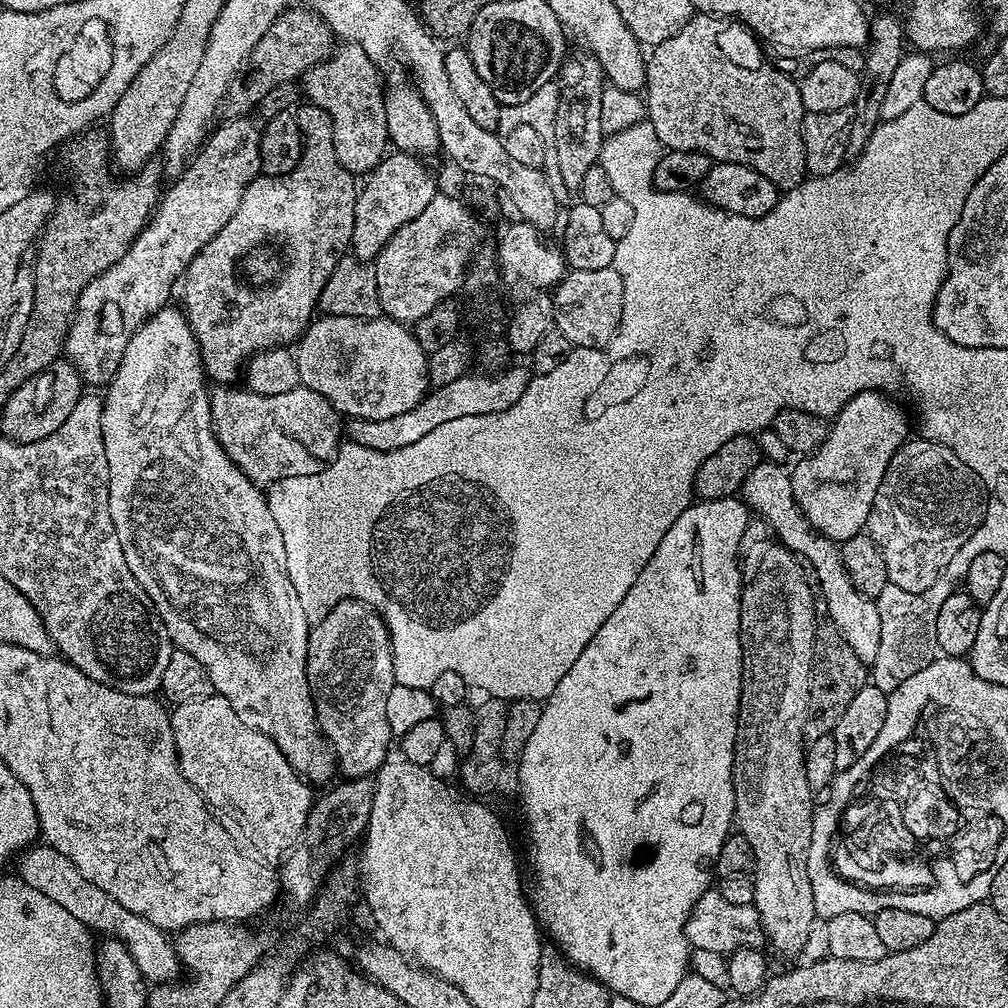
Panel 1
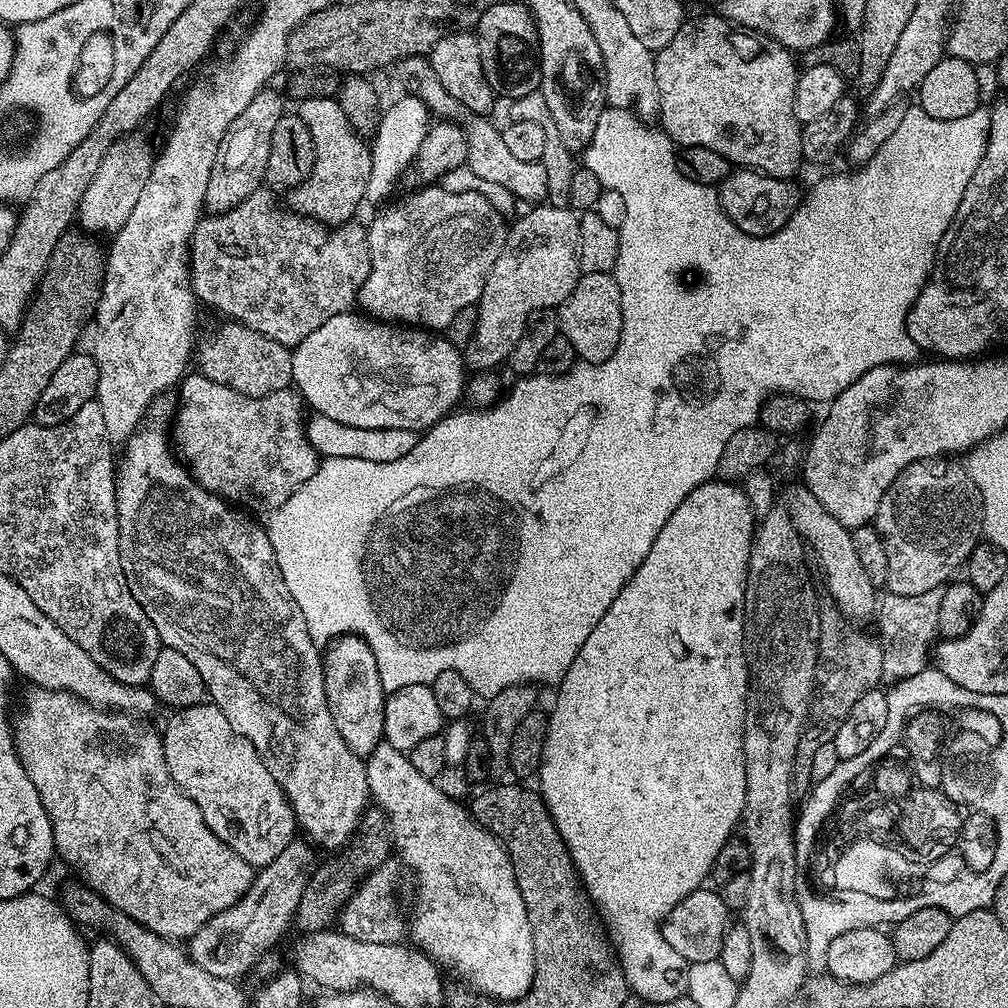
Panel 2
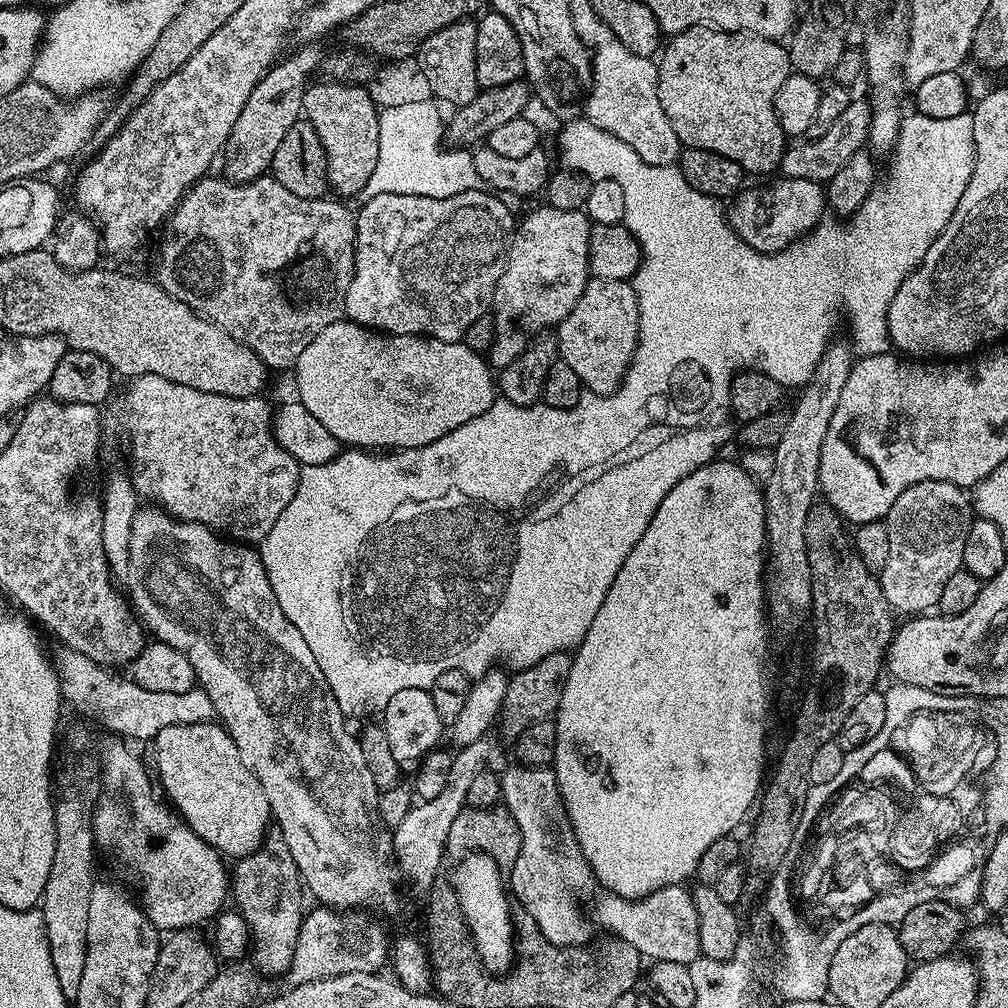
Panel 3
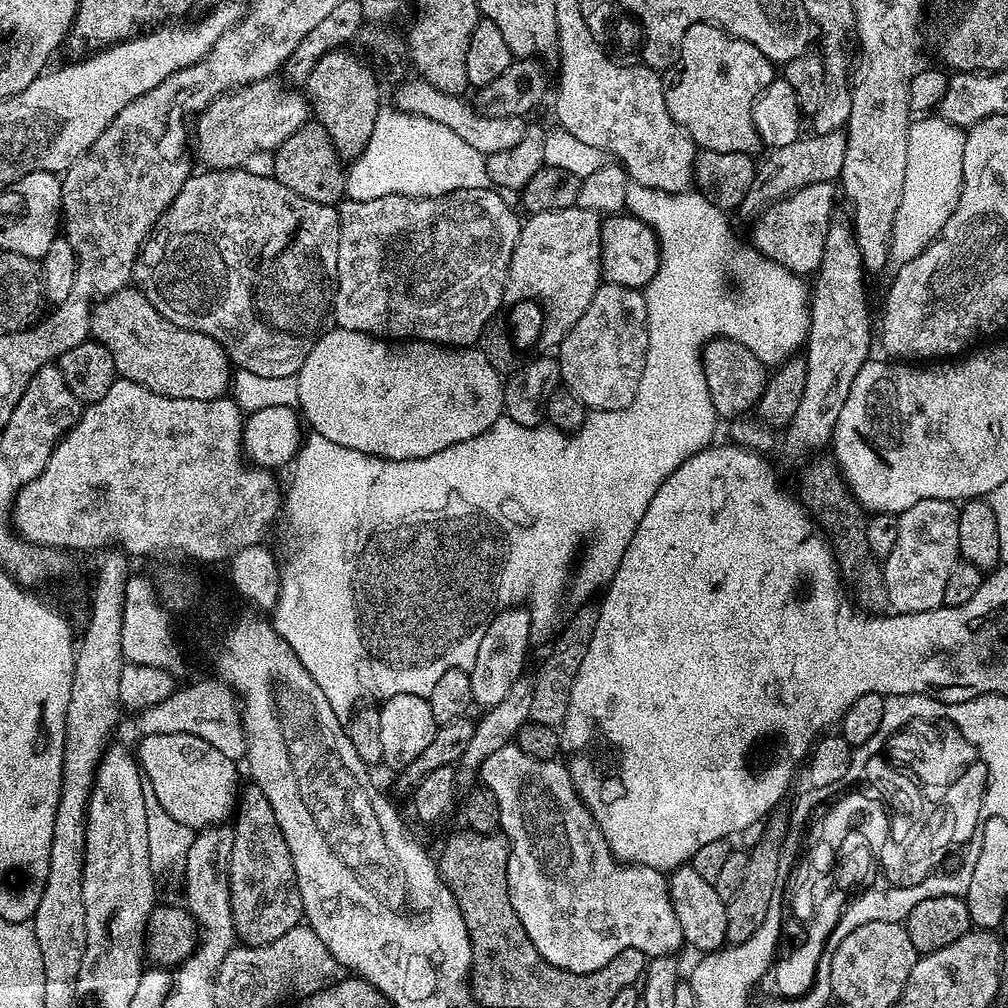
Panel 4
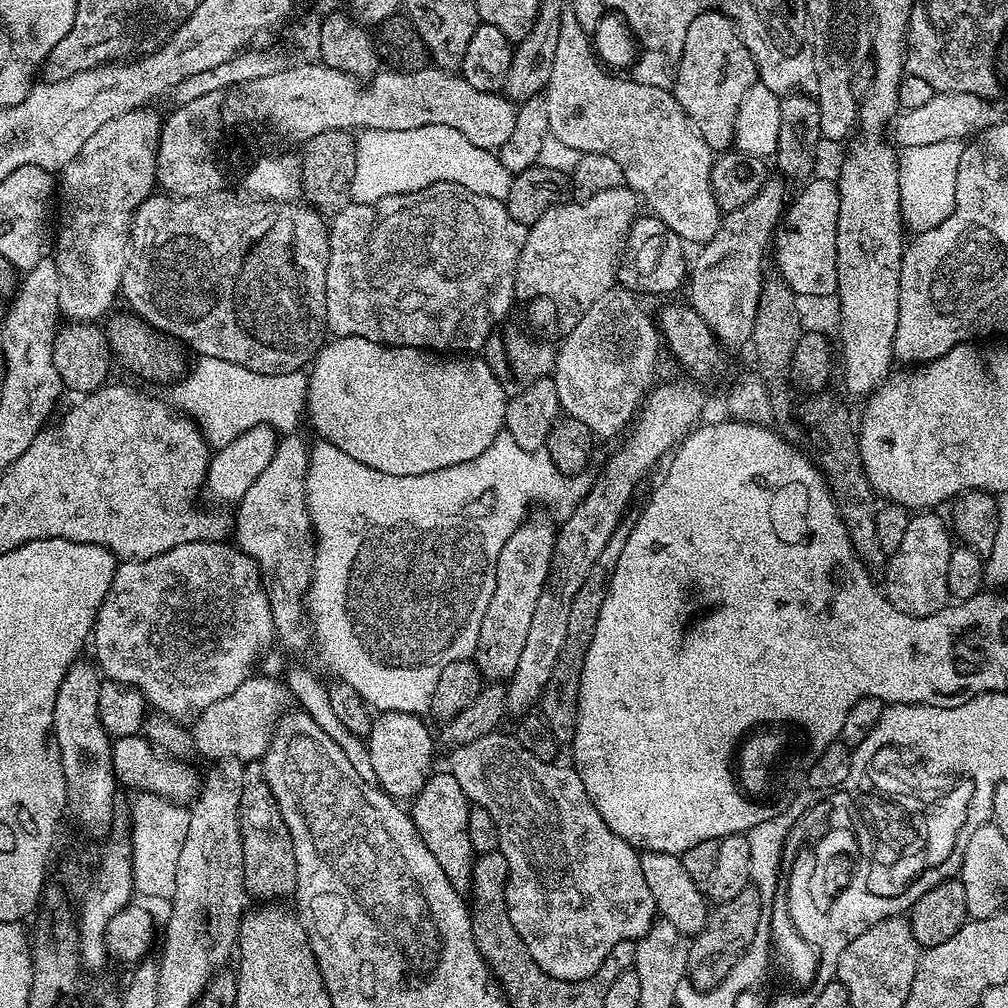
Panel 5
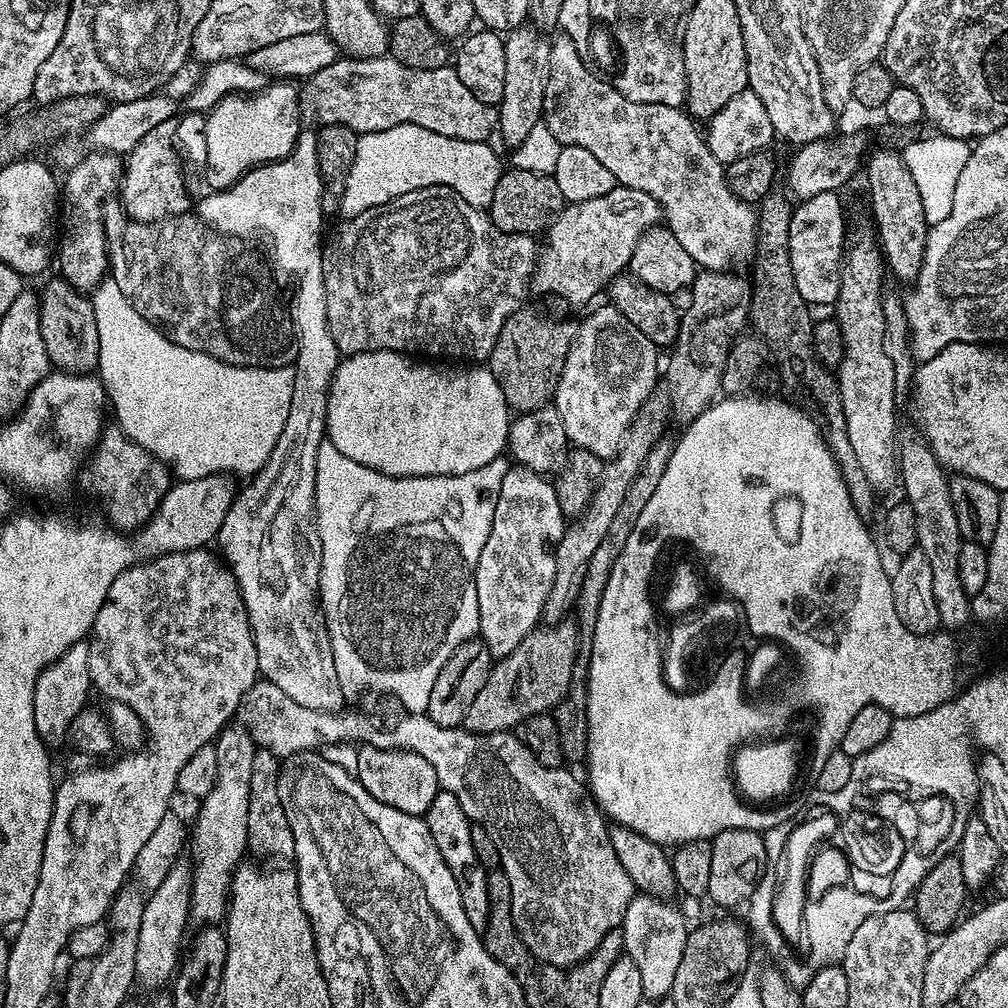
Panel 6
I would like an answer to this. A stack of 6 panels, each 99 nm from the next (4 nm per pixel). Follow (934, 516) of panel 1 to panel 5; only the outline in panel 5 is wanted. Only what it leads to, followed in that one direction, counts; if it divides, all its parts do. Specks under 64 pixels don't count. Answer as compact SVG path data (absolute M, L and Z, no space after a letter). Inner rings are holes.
M920 510L912 516L910 526L902 537L902 546L891 553L888 573L882 580L882 591L896 609L911 616L929 616L948 607L950 597L946 586L946 570L950 566L950 554L954 536L949 525L932 510Z

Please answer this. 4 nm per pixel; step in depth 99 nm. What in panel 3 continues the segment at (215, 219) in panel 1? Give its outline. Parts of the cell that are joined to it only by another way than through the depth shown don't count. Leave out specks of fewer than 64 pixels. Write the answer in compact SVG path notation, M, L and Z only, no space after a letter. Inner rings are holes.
M316 42L301 43L297 52L285 55L273 64L258 86L254 86L242 114L238 114L238 122L234 122L228 143L222 149L223 175L227 179L237 184L249 184L271 169L274 150L278 150L286 130L290 130L290 126L301 119L304 95L310 81L317 75L320 61L326 55L325 49L319 46Z

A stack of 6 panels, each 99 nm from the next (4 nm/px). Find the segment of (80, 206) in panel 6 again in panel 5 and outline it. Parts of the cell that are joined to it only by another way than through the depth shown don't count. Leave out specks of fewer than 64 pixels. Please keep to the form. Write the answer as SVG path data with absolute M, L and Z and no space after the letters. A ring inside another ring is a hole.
M147 107L135 108L133 112L124 112L118 118L110 118L110 122L106 122L106 126L102 126L92 135L86 142L86 146L82 146L82 150L78 150L78 154L69 164L62 169L58 176L58 200L60 196L60 229L54 232L54 259L56 261L56 269L58 270L58 290L60 291L60 314L65 321L75 322L77 324L90 324L93 322L103 321L103 316L112 308L116 296L121 295L120 283L122 282L122 274L127 266L127 254L129 246L129 228L132 227L132 216L148 196L153 195L156 183L156 151L158 150L158 142L160 141L160 125L162 116L156 112L148 112Z

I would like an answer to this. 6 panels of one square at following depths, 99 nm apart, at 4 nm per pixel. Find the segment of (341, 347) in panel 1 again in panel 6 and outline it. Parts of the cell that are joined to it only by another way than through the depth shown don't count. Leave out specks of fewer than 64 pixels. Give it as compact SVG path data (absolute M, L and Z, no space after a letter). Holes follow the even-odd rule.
M390 350L359 352L353 356L345 355L336 368L332 385L328 391L327 443L336 448L338 455L346 454L346 458L352 459L353 462L358 462L362 466L370 466L370 470L378 470L387 476L457 476L458 474L470 474L470 470L478 470L478 466L486 466L490 462L501 459L502 453L508 446L510 409L502 394L502 386L498 386L498 378L494 378L494 374L487 366L435 368L432 364L435 363L425 362L423 359L413 358L403 352L391 352Z

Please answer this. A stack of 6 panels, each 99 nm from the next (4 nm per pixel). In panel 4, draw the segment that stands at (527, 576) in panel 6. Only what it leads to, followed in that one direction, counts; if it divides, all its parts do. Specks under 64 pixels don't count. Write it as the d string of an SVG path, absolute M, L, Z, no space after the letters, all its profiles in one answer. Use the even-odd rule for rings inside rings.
M522 606L501 609L489 620L486 633L478 644L474 666L468 669L471 696L477 707L480 705L484 710L493 708L506 698L514 682L521 679L532 632L531 611Z

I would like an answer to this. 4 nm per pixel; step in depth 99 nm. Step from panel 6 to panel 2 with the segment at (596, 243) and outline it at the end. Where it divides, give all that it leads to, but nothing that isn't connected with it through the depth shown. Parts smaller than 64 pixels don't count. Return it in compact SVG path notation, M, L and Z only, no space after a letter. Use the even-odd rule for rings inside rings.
M546 205L533 207L536 209L526 213L508 229L502 253L499 254L498 261L494 262L494 266L491 267L486 286L483 287L480 300L476 305L479 318L475 324L475 332L462 352L469 371L490 372L496 369L494 367L500 364L502 366L521 338L524 337L531 320L539 312L560 307L580 280L582 273L580 259L577 257L579 217L569 207Z

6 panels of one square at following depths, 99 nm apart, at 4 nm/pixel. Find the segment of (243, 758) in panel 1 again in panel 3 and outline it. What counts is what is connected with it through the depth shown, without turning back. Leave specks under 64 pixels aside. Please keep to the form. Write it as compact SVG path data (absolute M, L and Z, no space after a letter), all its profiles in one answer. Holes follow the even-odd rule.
M198 722L166 726L166 730L158 730L150 748L153 758L156 759L155 775L167 803L175 809L180 819L194 830L194 834L198 834L198 838L202 838L210 847L228 858L250 854L264 841L270 828L268 799L258 778L242 762L242 754L238 754L238 746L232 741L223 724Z

